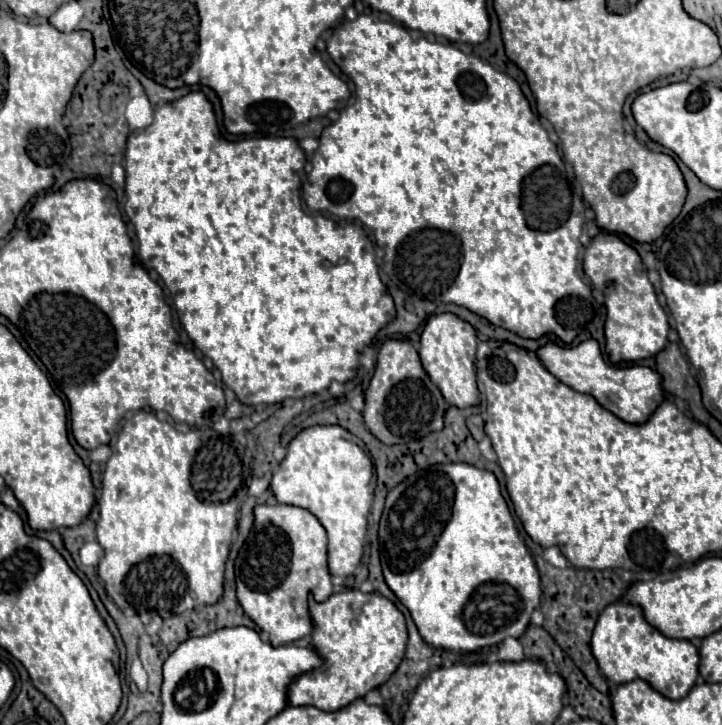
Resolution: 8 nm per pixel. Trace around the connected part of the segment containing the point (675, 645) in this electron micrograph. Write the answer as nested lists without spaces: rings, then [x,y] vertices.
[[[614,602],[598,616],[592,634],[592,656],[600,664],[602,674],[614,682],[624,684],[634,678],[648,682],[656,692],[670,700],[684,698],[698,678],[698,650],[688,640],[672,640],[650,626],[642,610],[628,602]]]

